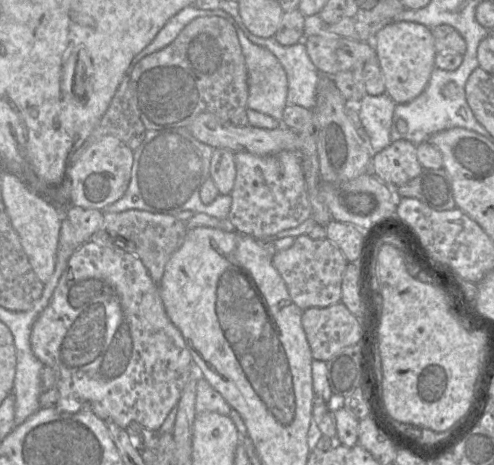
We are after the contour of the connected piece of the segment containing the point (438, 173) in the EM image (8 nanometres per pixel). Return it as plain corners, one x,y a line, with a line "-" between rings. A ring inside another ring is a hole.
443,168
423,169
414,179
397,187
399,195
414,198
436,211
447,211
456,208
452,183

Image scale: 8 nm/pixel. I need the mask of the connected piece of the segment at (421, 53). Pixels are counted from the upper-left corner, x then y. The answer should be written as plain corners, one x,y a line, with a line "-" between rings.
397,22
382,28
372,40
376,60
385,79
387,94
396,104
414,100
426,88
435,66
436,51
431,29
414,22

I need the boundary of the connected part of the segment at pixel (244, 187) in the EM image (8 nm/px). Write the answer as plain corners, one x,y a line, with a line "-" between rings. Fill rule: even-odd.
282,151
274,155
236,152
236,178
228,220
238,233
264,240
279,232
295,228
311,218
307,186
298,153

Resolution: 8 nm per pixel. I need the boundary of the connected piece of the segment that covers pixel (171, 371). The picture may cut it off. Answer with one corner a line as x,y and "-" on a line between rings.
91,241
82,244
69,258
48,306
33,326
31,345
36,357
45,366
50,366
58,372
59,397
56,408
59,411
77,413
82,409
90,408
102,420
112,421
121,428
137,423
146,429
159,430
177,405
186,384
197,376
196,366
186,342
167,315
159,285
151,278
143,262
134,254
121,249
102,247

